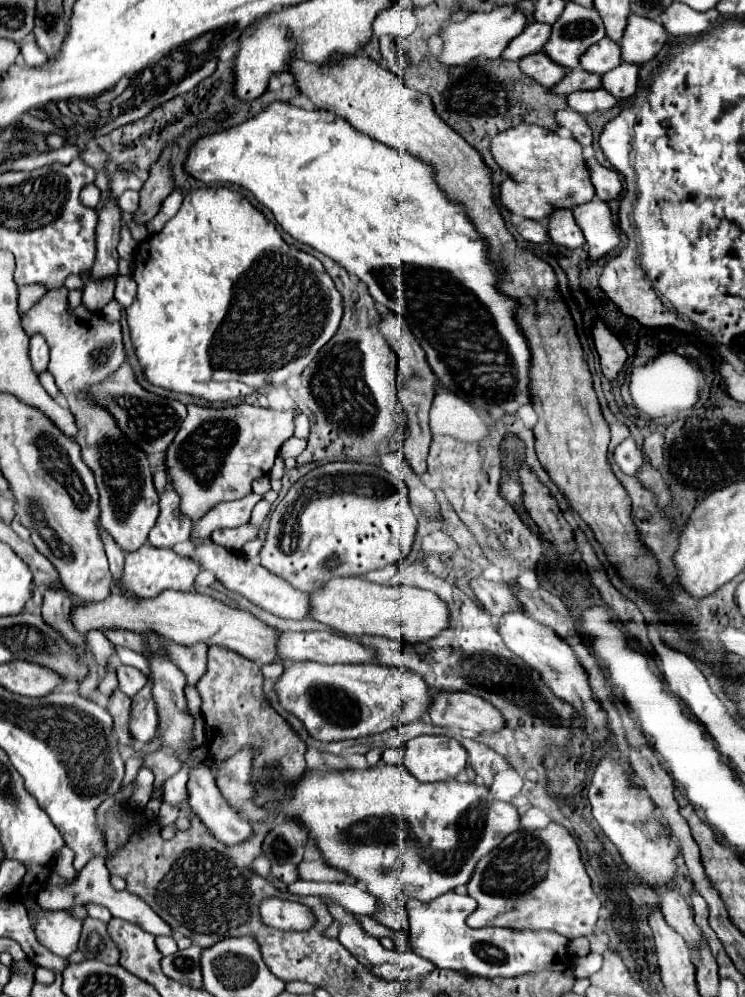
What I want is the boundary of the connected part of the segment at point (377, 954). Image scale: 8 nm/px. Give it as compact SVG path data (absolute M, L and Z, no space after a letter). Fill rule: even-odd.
M327 904L331 916L335 918L335 922L339 922L339 942L361 962L361 964L367 964L367 968L371 968L371 972L375 972L379 978L383 980L401 980L401 978L419 978L419 976L425 976L427 972L431 972L435 968L435 964L431 964L429 960L417 956L415 952L397 952L397 950L385 950L379 940L375 936L369 936L361 924L357 922L357 918L345 910L343 906L339 904Z

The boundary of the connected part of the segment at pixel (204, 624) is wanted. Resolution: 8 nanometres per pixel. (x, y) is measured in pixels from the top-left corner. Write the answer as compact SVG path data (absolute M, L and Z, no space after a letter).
M121 592L111 594L107 600L99 604L87 604L83 608L73 610L71 614L75 628L85 636L87 630L95 628L127 628L131 632L157 632L159 636L177 642L177 644L219 644L225 646L253 662L259 664L283 664L279 660L279 654L275 652L275 644L279 638L279 632L271 626L267 626L263 620L253 616L247 610L231 608L211 596L203 596L197 592L163 592L157 596L157 600L127 600L121 598Z

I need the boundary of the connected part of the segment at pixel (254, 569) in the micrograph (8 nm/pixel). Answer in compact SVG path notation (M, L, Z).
M207 540L207 542L203 542L201 546L195 548L193 558L199 560L205 570L211 570L225 588L229 588L231 592L237 592L237 594L249 598L253 604L265 608L267 612L271 612L271 614L275 614L279 618L303 620L303 618L307 618L311 614L311 596L309 594L293 588L289 582L285 582L283 578L271 574L263 566L247 560L239 552L229 552L223 546L217 546L217 544Z

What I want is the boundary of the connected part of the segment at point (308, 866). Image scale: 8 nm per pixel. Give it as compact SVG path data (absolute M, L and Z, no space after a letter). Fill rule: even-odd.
M313 860L313 862L301 862L297 866L299 880L313 880L313 882L345 882L347 876L343 872L333 872L333 868L327 868L323 860Z

